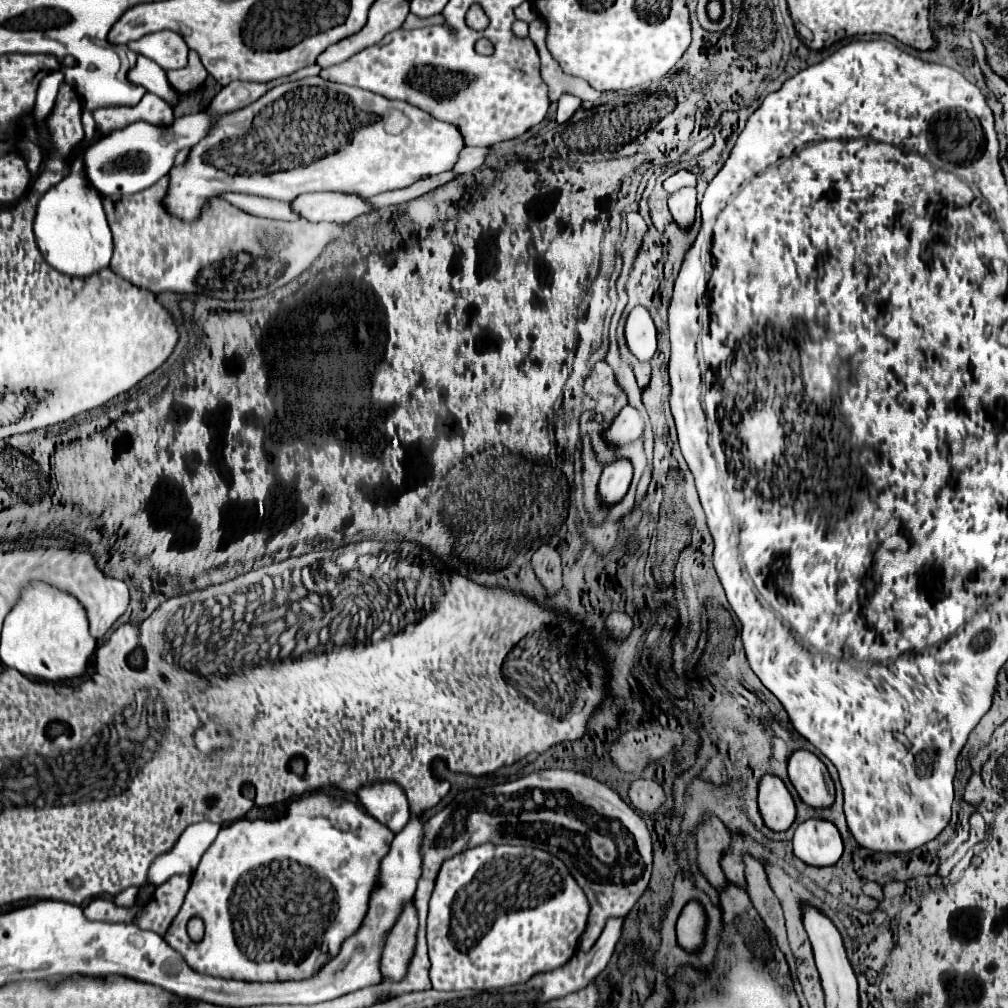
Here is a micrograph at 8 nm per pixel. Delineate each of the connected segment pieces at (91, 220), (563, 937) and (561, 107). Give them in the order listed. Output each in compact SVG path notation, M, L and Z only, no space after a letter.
M83 111L82 124L85 132L83 149L72 163L72 173L64 177L56 187L48 189L38 201L38 213L34 219L34 235L36 243L44 255L44 259L60 273L72 277L92 275L104 267L108 267L112 257L112 237L106 221L106 213L102 207L100 193L92 187L92 183L84 175L83 155L97 136L96 123L89 111Z
M484 843L472 849L462 851L460 855L454 855L450 859L444 861L438 879L436 879L436 887L432 891L430 897L430 913L428 913L428 955L432 959L432 967L430 967L430 981L432 987L438 991L464 991L464 989L500 989L500 987L510 987L510 985L518 985L518 983L526 983L530 977L534 977L536 973L544 973L544 971L552 971L562 967L566 961L572 959L572 955L578 949L578 941L582 937L582 933L586 931L586 923L588 923L588 915L590 915L590 903L586 893L582 891L582 887L576 883L576 879L572 877L572 873L568 871L568 867L564 865L562 859L558 859L556 855L544 851L544 849L536 849L536 847L514 847L514 845L494 845L494 843Z
M562 93L560 99L558 99L558 115L556 115L556 121L558 123L568 121L580 107L582 107L582 101L580 99L576 99L570 93Z

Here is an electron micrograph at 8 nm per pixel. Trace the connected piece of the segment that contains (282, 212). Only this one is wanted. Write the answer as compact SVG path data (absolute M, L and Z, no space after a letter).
M224 193L222 199L238 207L240 211L252 213L256 217L278 219L278 221L298 221L300 219L300 215L292 209L292 203L286 203L286 201L276 201L276 199L246 195L246 193Z

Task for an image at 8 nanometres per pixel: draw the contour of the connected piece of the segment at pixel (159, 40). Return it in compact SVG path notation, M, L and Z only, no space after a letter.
M158 31L158 33L146 35L138 41L130 41L128 47L138 55L144 55L144 57L156 61L164 71L180 69L188 61L186 59L188 47L186 47L184 39L174 31Z

